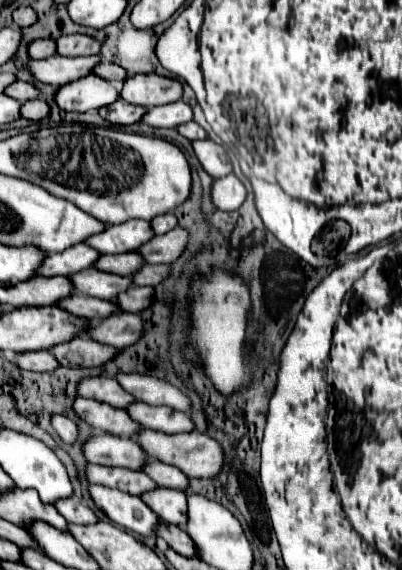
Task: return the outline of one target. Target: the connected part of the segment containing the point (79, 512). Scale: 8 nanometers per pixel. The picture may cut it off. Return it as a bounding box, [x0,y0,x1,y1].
[55,498,99,526]

